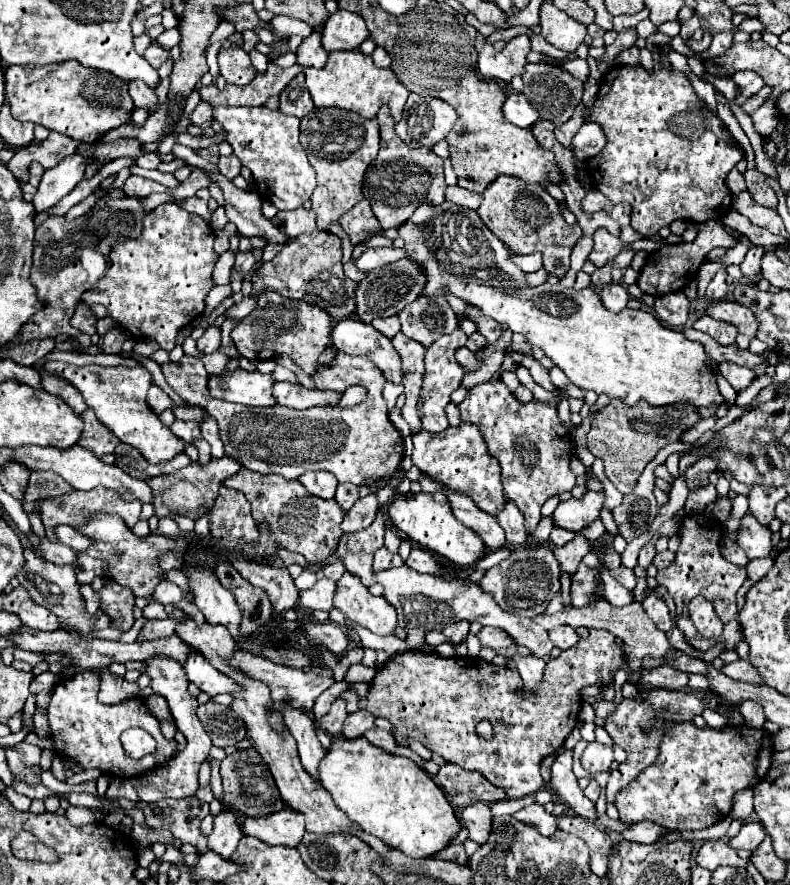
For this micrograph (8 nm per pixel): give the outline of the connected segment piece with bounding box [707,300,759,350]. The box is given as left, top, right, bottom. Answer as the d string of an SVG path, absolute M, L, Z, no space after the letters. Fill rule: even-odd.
M717 302L713 306L707 308L707 314L715 320L723 320L723 322L731 322L739 328L739 340L737 340L737 346L739 350L747 350L749 348L749 342L755 338L757 334L757 328L759 328L759 322L755 318L755 314L751 314L751 310L743 304L737 304L737 302Z

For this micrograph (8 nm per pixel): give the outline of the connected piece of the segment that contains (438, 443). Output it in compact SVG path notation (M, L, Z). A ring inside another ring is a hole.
M461 424L457 428L449 426L443 432L421 430L413 436L413 444L415 448L411 458L421 472L429 474L435 480L441 480L453 490L467 494L477 508L491 516L497 516L503 510L507 498L503 494L503 486L499 480L501 468L499 462L489 454L487 442L475 424Z

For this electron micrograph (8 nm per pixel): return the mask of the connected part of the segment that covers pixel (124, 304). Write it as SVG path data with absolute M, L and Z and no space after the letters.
M175 202L161 204L143 218L143 232L137 240L125 240L125 268L123 268L123 242L115 244L109 252L111 266L107 272L107 284L87 290L81 296L85 304L101 304L107 308L109 316L133 338L153 338L163 350L175 348L177 332L189 324L195 314L205 308L205 296L213 288L211 272L217 262L217 252L213 250L213 232L205 220L191 216Z

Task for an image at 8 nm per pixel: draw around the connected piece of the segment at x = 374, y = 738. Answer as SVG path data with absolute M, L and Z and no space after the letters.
M377 726L371 728L371 730L367 730L367 732L365 732L365 738L367 738L373 746L379 746L379 748L391 752L391 754L397 750L397 742L395 742L395 738L393 738L389 732L379 730Z

